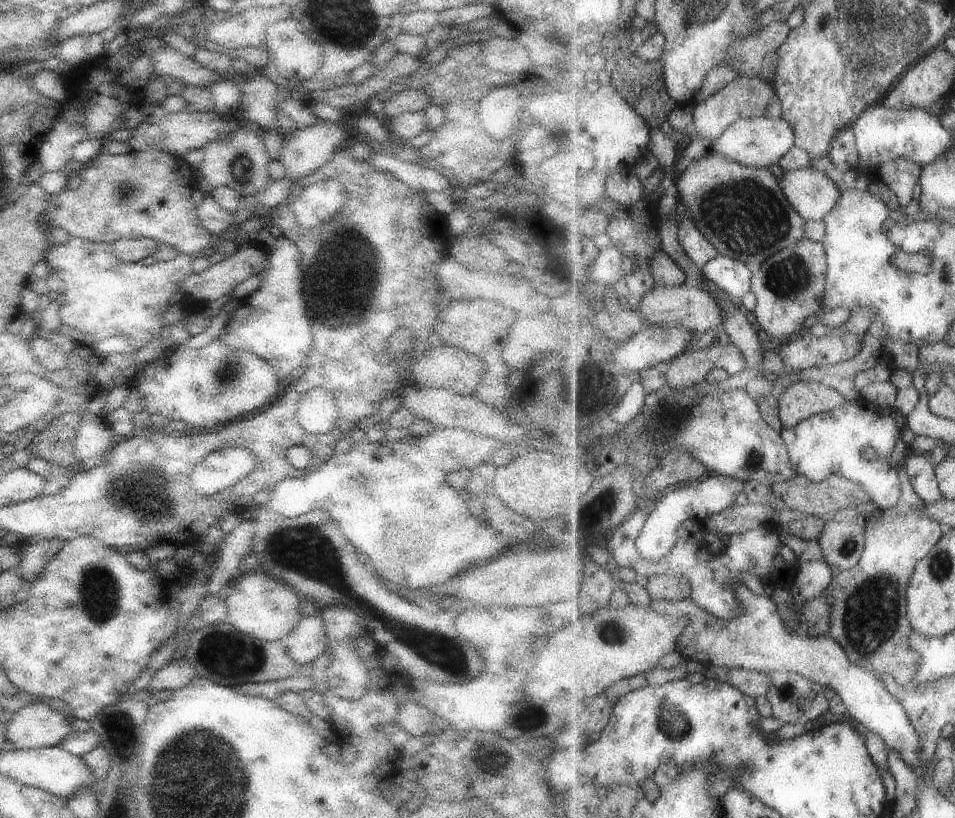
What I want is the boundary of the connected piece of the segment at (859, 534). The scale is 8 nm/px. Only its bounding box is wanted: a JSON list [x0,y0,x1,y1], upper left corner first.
[819,518,866,571]

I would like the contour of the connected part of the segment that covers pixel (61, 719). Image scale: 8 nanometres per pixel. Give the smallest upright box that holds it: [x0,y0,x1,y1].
[6,702,73,749]

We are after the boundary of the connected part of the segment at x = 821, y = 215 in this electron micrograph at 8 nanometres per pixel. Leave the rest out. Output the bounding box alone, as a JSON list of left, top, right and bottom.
[780,166,842,221]

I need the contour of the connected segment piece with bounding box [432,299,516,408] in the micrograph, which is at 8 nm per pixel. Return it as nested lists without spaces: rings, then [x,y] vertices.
[[[483,299],[440,304],[432,326],[432,330],[445,344],[459,346],[482,360],[484,374],[474,396],[495,408],[507,408],[511,400],[511,392],[507,390],[509,370],[501,358],[501,351],[515,321],[515,310],[511,310],[503,302]]]

